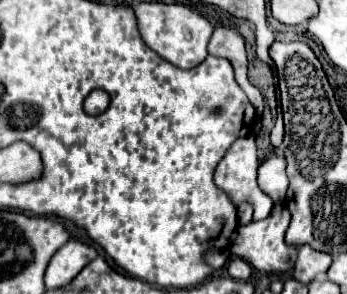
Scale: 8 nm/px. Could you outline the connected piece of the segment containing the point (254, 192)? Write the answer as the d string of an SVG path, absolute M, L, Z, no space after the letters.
M254 134L238 138L224 154L214 170L214 182L230 194L234 204L250 202L254 206L254 220L262 220L272 210L272 200L264 196L256 182L258 156Z

